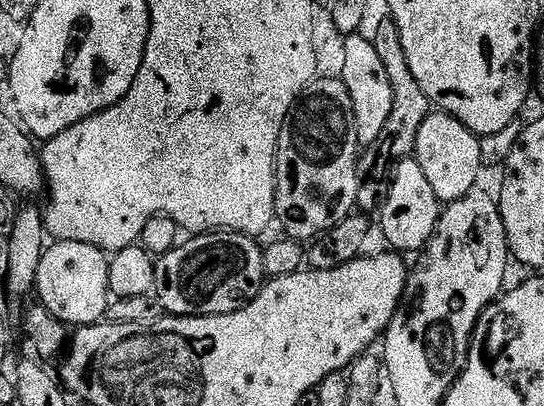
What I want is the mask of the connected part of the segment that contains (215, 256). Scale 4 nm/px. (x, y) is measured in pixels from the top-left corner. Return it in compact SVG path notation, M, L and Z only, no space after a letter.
M211 232L187 237L181 244L157 259L154 267L153 293L167 315L176 318L207 318L217 314L231 314L244 310L249 302L258 298L258 293L268 281L264 268L263 247L257 246L251 235L233 232Z

